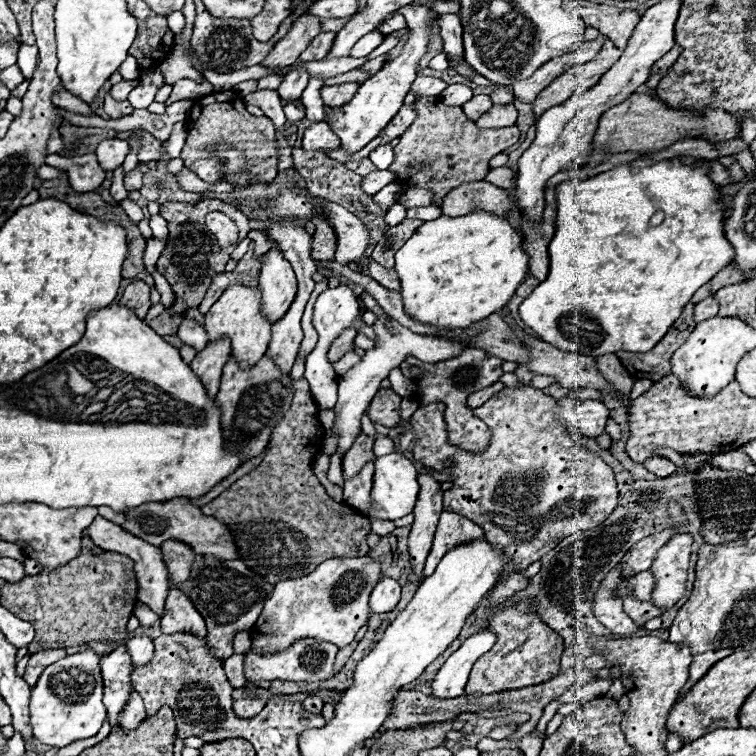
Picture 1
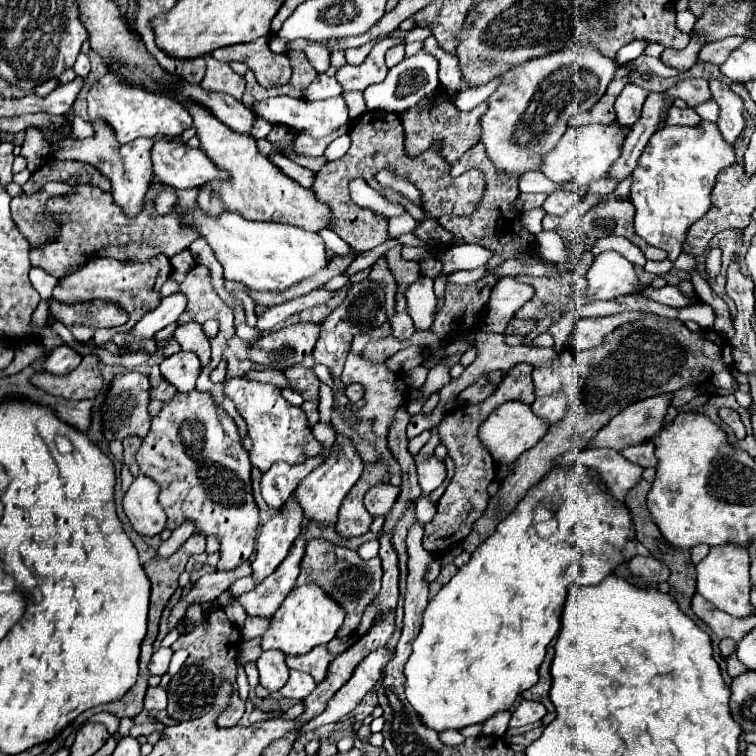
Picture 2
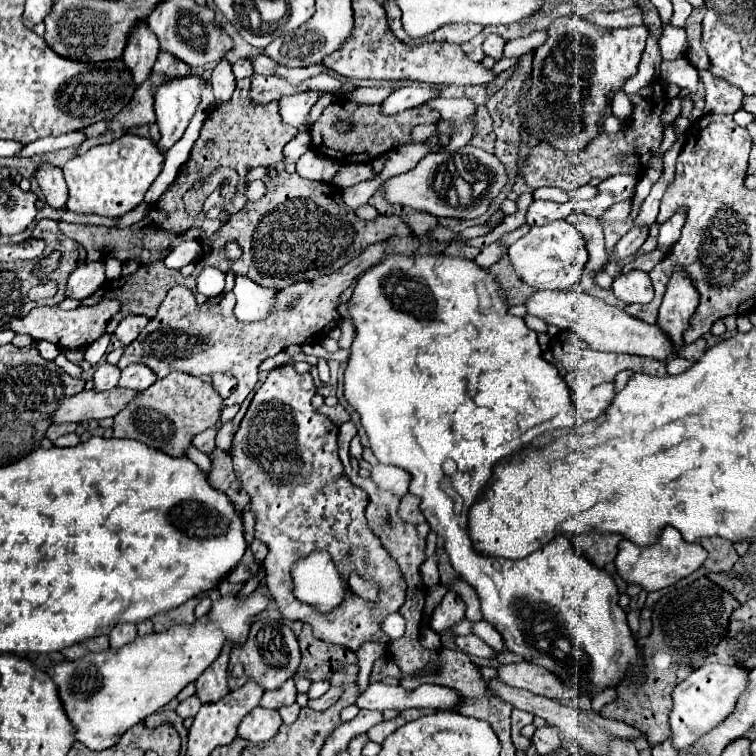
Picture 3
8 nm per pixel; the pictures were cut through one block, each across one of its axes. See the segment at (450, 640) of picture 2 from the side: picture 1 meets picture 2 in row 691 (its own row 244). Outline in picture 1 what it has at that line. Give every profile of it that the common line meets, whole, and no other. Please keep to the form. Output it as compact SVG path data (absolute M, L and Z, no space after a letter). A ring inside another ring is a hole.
M474 210L456 218L442 214L436 220L424 222L396 252L396 272L402 282L406 312L412 314L418 322L440 328L468 328L492 312L502 310L514 296L516 288L526 280L528 266L530 258L524 250L524 238L506 218L486 210Z

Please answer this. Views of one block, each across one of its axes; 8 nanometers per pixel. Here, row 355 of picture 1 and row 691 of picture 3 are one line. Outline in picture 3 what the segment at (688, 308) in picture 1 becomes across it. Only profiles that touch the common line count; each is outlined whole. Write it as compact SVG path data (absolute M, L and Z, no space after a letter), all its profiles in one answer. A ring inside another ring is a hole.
M706 576L664 594L654 606L650 636L638 640L638 646L642 648L646 660L646 686L640 686L636 682L632 684L630 680L626 682L626 686L618 686L616 700L606 704L600 710L600 716L638 728L652 746L664 742L672 732L668 724L672 710L672 690L684 678L688 678L688 674L692 674L696 662L714 654L716 646L726 638L730 616L738 606L740 602L730 592L726 592Z

